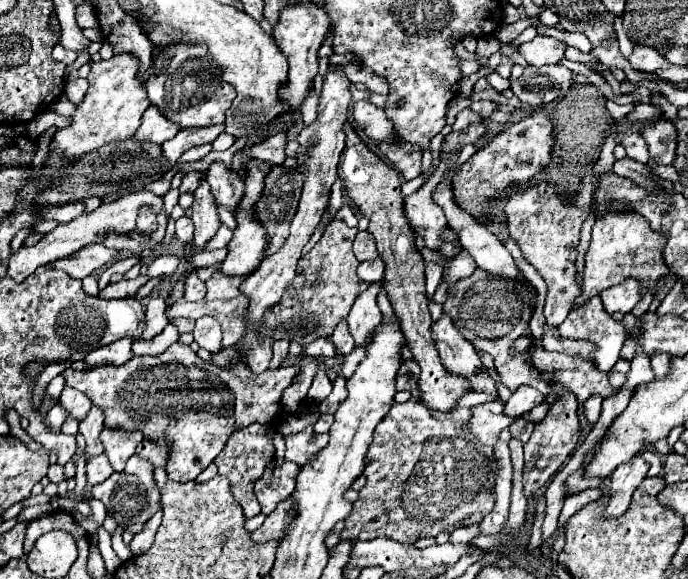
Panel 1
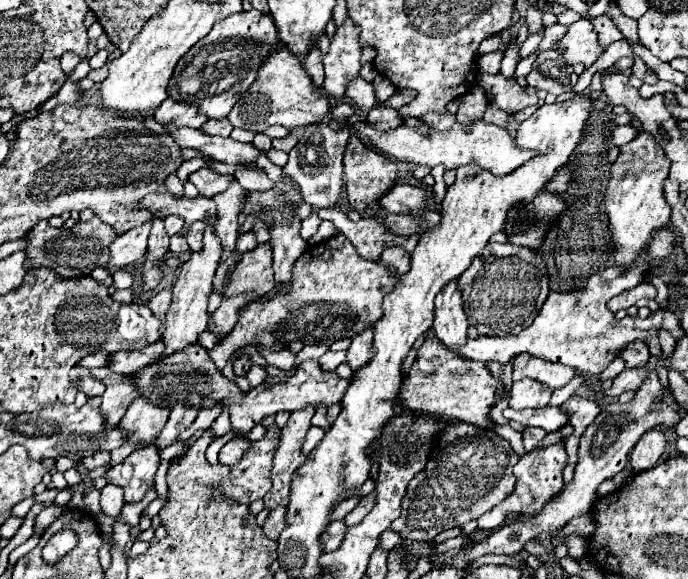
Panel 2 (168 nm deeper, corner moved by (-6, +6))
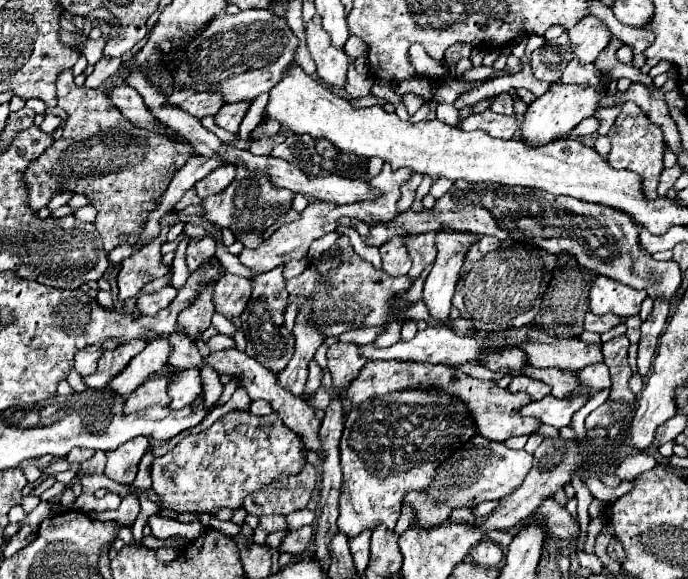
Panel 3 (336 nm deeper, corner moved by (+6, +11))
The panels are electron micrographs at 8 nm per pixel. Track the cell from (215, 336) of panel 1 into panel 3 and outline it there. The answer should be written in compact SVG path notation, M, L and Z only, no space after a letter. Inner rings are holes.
M224 274L224 280L214 286L214 308L226 318L240 316L244 306L248 304L248 298L252 294L252 282L242 276Z

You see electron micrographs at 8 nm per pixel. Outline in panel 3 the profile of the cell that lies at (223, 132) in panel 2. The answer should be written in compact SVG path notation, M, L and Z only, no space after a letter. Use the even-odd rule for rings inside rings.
M242 100L242 102L236 102L236 104L226 104L216 116L216 124L232 134L238 134L238 128L240 128L240 122L244 120L248 108L250 108L252 100Z

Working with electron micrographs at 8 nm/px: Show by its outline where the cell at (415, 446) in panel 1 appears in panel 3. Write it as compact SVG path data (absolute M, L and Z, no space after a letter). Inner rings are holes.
M474 436L472 444L456 450L444 464L444 468L440 468L436 480L432 480L432 488L428 488L428 492L408 492L408 496L404 498L404 502L412 504L418 520L414 524L420 524L422 528L432 526L432 524L442 524L444 520L448 520L450 512L454 508L460 506L476 506L484 500L502 500L504 496L512 494L516 488L520 488L520 484L524 482L526 474L532 468L532 454L528 454L526 450L510 450L500 442L492 442L492 440L484 440L484 436Z

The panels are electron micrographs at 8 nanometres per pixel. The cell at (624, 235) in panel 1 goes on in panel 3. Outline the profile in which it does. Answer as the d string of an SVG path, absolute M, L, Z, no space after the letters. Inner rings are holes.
M624 102L616 122L612 124L612 128L608 132L608 138L612 142L608 162L612 158L612 166L640 172L642 178L644 178L644 192L646 192L648 200L656 200L658 198L656 188L658 188L658 182L660 182L660 172L664 170L662 158L664 158L664 152L666 152L662 128L656 126L654 122L650 122L650 118L634 102Z

